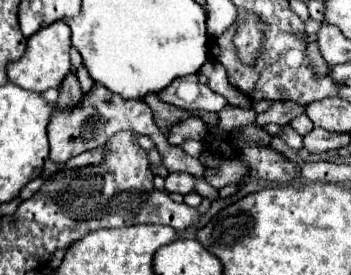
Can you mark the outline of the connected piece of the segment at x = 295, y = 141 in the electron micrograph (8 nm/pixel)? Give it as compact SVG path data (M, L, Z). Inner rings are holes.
M284 126L284 130L282 130L280 136L286 140L288 146L292 146L292 148L296 148L296 150L300 150L300 148L304 146L304 144L302 144L302 136L300 136L292 126Z

